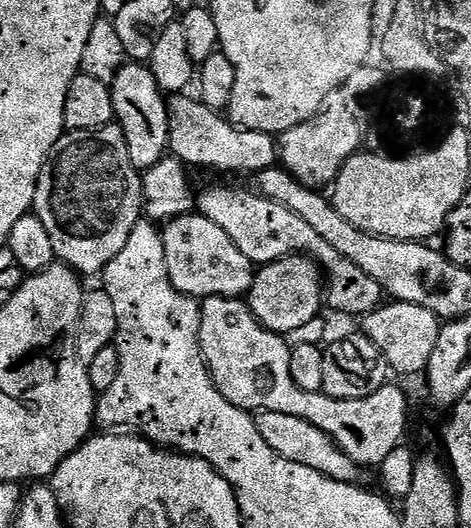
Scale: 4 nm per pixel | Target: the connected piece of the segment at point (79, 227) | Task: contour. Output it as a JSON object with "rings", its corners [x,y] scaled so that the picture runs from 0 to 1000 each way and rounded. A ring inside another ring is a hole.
{"rings":[[[242,231],[174,250],[146,250],[132,263],[91,341],[93,369],[76,396],[74,407],[102,432],[110,447],[113,483],[132,500],[170,511],[183,525],[221,517],[229,500],[270,466],[270,451],[278,451],[278,436],[304,415],[304,333],[278,307],[278,284],[270,280],[270,261],[255,235]]]}

